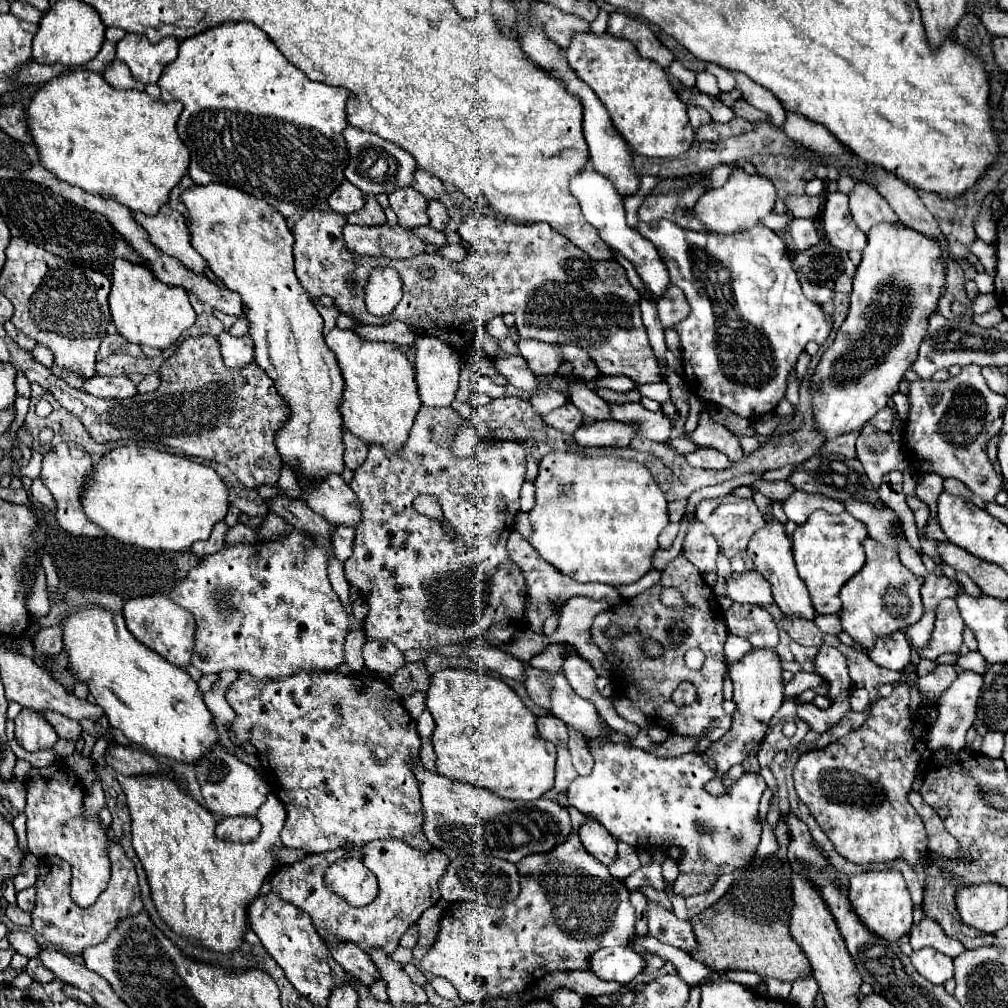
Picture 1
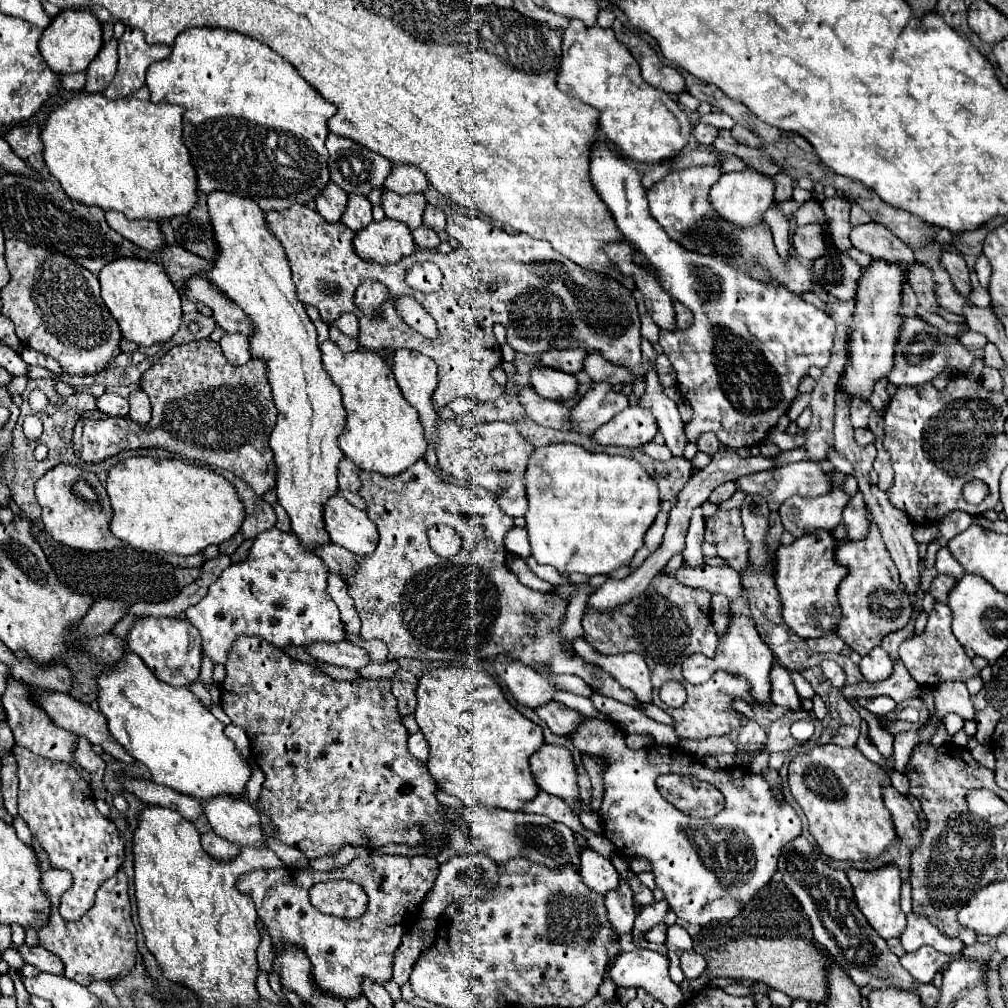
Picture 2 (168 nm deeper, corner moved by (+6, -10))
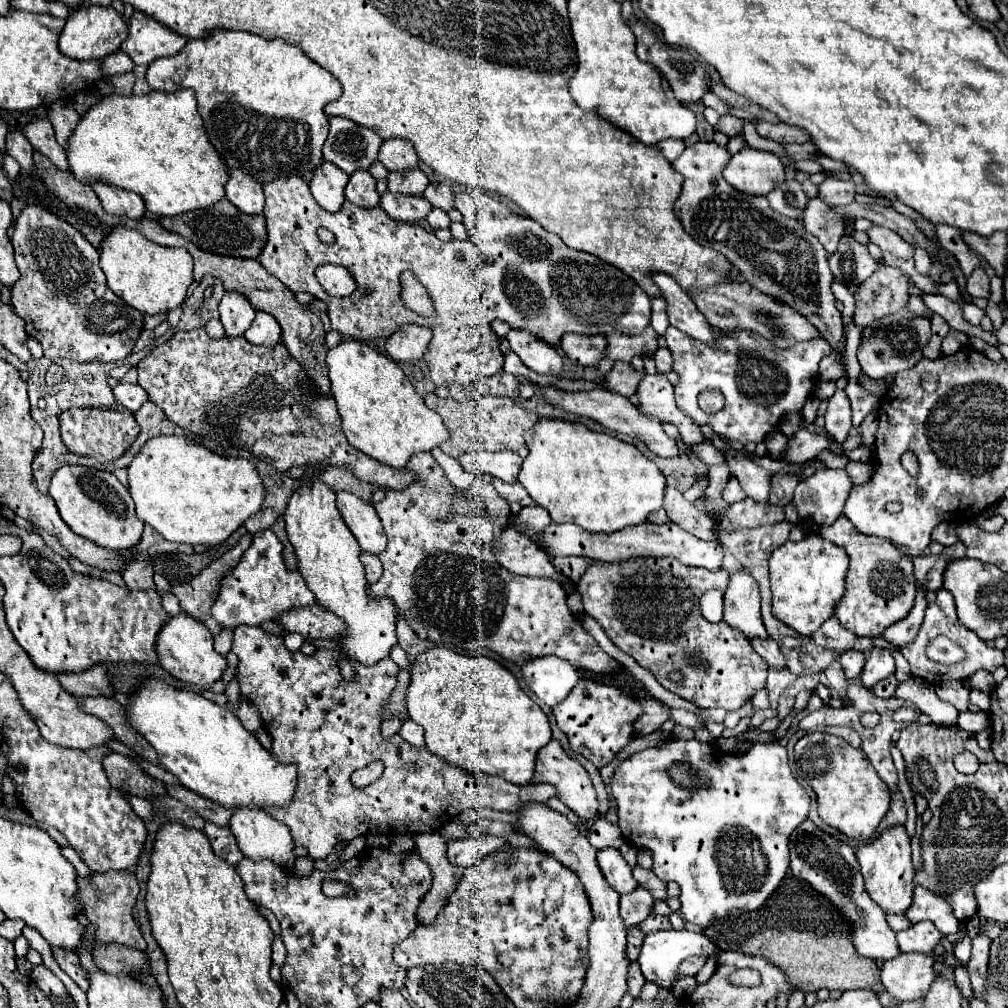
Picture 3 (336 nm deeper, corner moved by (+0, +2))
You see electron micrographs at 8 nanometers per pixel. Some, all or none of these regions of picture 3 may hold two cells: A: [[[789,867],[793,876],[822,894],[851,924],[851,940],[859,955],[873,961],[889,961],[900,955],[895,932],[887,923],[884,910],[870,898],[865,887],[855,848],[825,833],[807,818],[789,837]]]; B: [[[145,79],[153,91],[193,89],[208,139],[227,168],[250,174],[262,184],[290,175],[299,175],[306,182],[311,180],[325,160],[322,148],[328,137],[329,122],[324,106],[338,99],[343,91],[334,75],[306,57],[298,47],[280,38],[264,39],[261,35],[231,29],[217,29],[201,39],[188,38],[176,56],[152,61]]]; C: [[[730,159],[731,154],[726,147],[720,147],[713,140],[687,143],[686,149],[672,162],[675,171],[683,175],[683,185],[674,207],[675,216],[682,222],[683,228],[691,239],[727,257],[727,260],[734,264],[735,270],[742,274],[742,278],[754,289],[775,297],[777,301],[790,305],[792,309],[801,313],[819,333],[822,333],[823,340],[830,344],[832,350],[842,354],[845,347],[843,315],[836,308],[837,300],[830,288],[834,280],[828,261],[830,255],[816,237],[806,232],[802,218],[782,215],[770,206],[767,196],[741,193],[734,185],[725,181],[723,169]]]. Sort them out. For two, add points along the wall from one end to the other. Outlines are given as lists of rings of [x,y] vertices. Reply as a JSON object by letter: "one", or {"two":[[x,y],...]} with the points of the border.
{"A":"one","B":"one","C":"one"}

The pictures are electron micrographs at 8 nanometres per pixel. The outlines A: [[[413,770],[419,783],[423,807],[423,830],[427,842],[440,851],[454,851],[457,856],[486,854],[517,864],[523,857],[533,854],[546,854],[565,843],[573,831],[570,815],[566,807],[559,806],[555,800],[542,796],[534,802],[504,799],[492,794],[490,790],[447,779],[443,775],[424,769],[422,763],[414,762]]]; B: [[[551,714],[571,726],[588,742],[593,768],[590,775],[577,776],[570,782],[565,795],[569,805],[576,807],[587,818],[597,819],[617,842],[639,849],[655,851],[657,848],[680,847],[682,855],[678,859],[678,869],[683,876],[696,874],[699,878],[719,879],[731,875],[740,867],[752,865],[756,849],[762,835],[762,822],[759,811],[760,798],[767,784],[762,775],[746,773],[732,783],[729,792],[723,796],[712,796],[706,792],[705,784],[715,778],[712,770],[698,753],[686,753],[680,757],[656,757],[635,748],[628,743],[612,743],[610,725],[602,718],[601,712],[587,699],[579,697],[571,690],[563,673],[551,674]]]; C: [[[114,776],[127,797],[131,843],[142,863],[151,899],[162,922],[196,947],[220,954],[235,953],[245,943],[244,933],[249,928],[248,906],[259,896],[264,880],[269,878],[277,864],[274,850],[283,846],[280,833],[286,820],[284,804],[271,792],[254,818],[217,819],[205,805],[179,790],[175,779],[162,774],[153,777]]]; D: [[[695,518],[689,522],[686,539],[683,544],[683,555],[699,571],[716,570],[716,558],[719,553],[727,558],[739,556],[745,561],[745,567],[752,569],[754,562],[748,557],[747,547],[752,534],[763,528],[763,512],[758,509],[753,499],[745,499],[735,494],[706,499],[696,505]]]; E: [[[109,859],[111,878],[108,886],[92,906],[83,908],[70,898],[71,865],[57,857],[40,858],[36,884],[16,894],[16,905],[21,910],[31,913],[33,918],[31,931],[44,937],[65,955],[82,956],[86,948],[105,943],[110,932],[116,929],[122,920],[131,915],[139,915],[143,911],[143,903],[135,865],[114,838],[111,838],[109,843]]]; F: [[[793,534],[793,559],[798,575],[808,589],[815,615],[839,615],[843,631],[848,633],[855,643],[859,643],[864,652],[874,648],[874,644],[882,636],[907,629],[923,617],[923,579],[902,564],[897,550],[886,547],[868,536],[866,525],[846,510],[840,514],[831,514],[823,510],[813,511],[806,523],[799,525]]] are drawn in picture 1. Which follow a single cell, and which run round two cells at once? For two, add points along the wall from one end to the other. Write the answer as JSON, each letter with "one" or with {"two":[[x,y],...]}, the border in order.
{"A":"one","B":"one","C":{"two":[[256,816],[260,831],[246,842],[218,837],[214,833],[217,819]]},"D":{"two":[[695,518],[709,530],[716,540],[720,552]]},"E":{"two":[[36,884],[35,900],[31,912]]},"F":{"two":[[869,536],[866,536],[861,541],[865,562],[840,588],[841,610],[839,614]]}}

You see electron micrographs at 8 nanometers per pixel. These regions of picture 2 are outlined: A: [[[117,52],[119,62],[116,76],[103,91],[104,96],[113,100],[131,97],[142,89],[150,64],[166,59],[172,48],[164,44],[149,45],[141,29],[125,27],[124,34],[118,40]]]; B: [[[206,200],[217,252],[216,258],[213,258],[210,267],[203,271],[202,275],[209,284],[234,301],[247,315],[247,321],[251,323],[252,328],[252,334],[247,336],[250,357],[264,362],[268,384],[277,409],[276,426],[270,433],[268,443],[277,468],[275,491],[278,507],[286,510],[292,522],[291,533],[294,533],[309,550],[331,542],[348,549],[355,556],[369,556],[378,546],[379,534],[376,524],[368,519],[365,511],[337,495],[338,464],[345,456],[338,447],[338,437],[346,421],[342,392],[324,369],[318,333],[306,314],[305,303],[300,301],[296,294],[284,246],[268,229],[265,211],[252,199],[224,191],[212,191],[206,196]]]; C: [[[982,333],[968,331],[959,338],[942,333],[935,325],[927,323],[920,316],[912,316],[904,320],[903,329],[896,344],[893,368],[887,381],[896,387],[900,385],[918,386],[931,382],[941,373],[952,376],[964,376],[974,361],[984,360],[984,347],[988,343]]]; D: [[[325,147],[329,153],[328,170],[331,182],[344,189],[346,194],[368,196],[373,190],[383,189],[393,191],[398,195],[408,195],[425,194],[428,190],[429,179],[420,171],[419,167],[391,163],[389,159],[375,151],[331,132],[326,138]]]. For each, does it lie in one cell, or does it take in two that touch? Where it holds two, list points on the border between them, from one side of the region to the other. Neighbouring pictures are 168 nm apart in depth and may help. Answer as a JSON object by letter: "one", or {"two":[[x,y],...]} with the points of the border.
{"A":"one","B":{"two":[[336,494],[333,494],[325,502],[322,512],[323,525],[330,541]]},"C":{"two":[[959,337],[959,340],[971,349],[982,348]]},"D":{"two":[[393,163],[391,171],[383,182],[383,188]]}}

